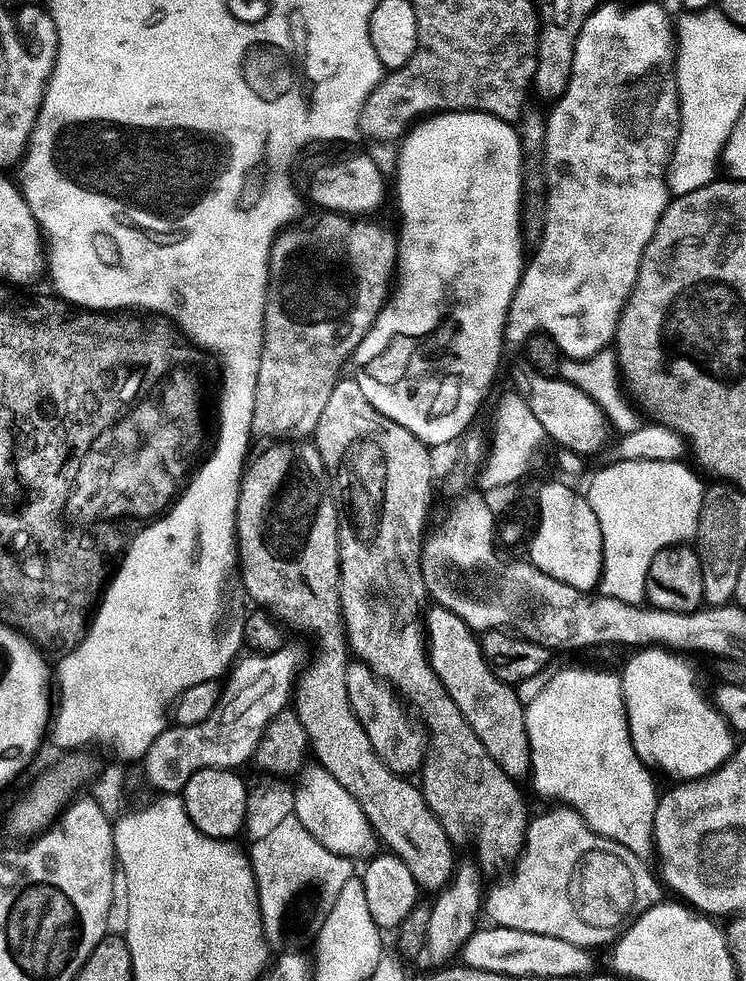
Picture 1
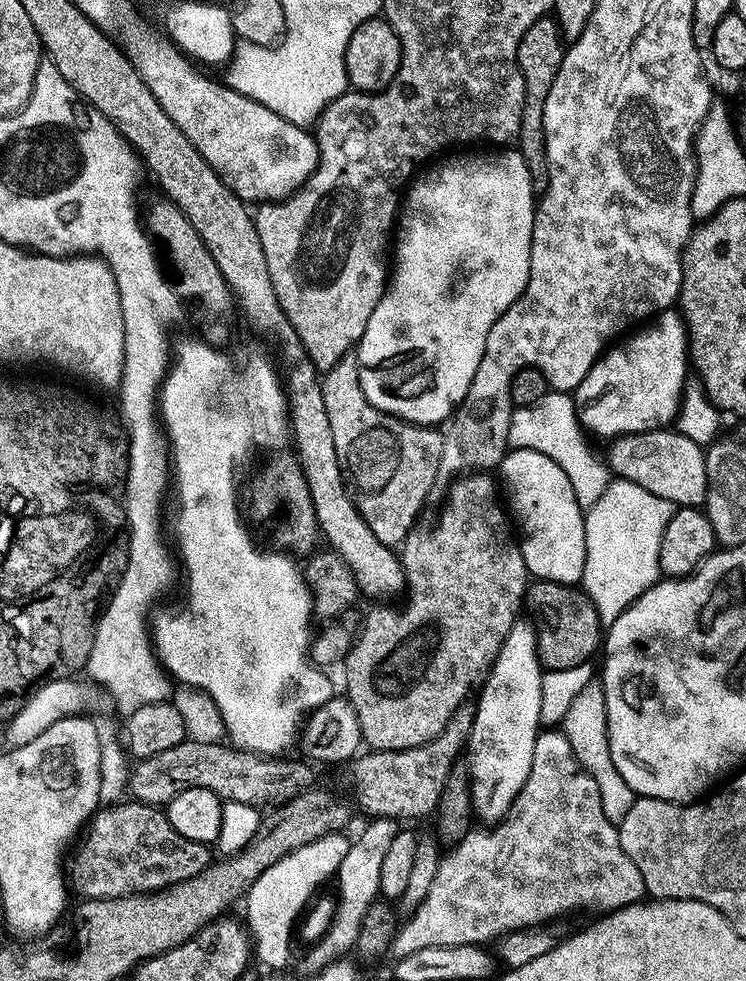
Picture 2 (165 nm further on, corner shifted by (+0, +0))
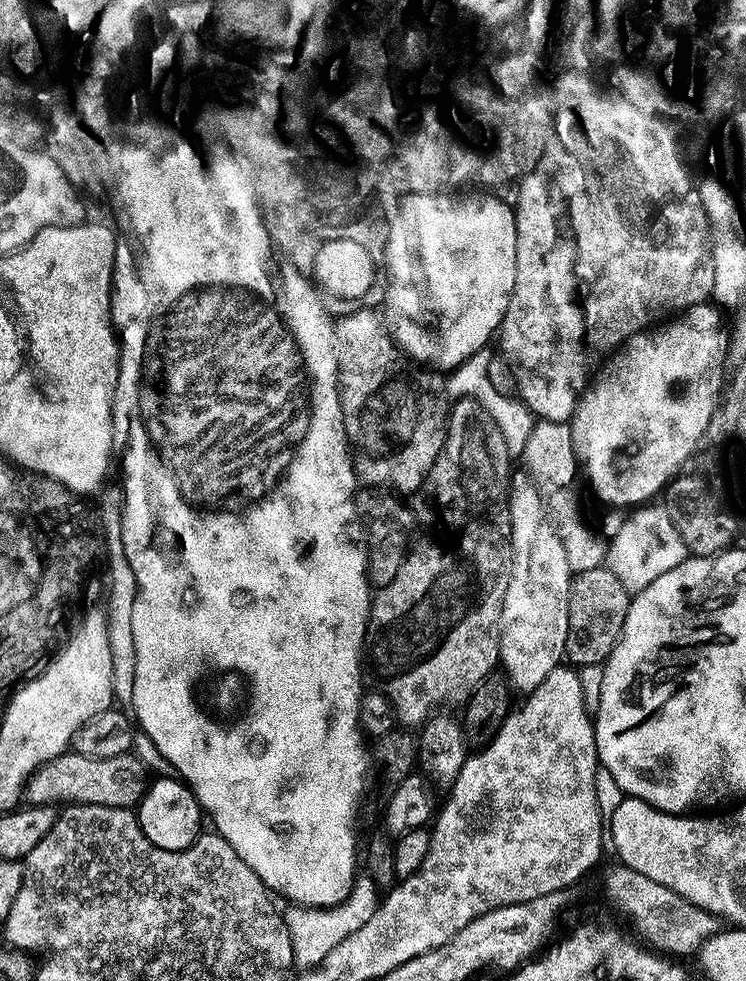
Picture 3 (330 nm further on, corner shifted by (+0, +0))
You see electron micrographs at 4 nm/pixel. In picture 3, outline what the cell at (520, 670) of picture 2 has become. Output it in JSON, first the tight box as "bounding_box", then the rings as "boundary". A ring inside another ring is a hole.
{"bounding_box":[498,475,574,694],"boundary":[[[517,475],[510,488],[512,502],[512,547],[510,567],[506,573],[504,586],[504,605],[500,611],[498,625],[498,647],[502,672],[520,691],[520,694],[533,692],[548,675],[561,667],[565,659],[564,647],[568,632],[568,595],[572,590],[574,573],[567,564],[566,550],[556,532],[556,525],[535,483],[527,475]]]}

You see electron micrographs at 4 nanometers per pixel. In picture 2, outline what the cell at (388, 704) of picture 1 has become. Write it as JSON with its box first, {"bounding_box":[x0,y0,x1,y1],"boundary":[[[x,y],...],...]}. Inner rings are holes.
{"bounding_box":[346,471,530,752],"boundary":[[[487,471],[465,474],[455,481],[456,484],[448,492],[448,501],[445,502],[445,512],[441,514],[436,528],[429,532],[414,530],[402,545],[402,567],[406,577],[406,597],[408,604],[401,608],[384,608],[388,606],[376,606],[376,609],[364,620],[364,629],[353,643],[352,651],[348,653],[346,667],[348,667],[348,691],[346,697],[358,712],[361,722],[361,734],[363,743],[373,752],[402,752],[424,747],[432,740],[437,739],[444,730],[454,714],[463,704],[469,703],[472,691],[477,691],[482,678],[491,673],[492,665],[496,662],[496,655],[502,650],[504,640],[510,634],[510,630],[521,619],[520,607],[525,607],[526,597],[530,587],[530,575],[527,564],[523,558],[521,541],[512,533],[512,524],[500,505],[502,488],[495,475]]]}

